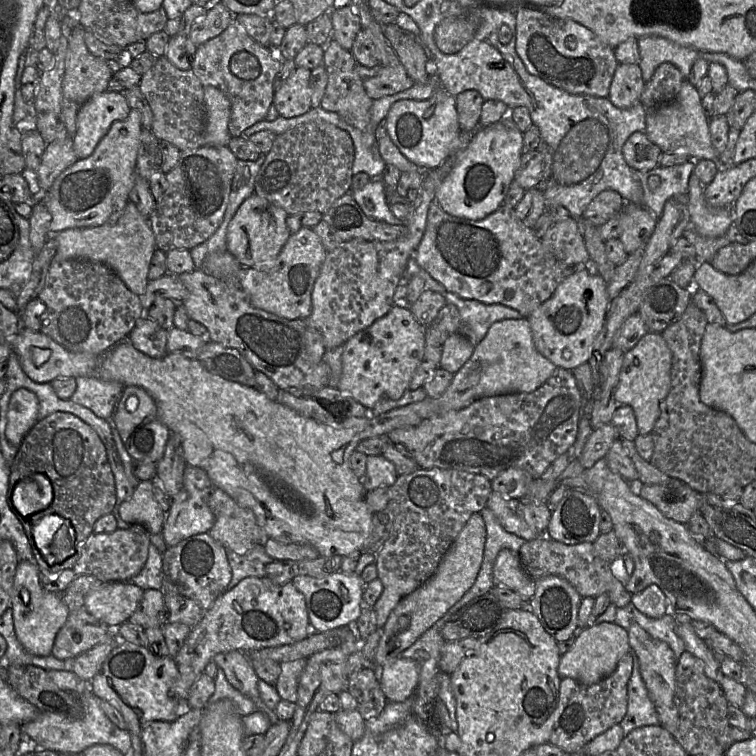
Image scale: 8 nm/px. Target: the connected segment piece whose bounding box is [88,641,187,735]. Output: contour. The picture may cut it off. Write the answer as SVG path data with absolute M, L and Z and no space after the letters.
M120 641L88 682L88 688L96 697L107 701L122 714L130 735L140 735L144 724L173 721L187 711L186 702L174 697L177 678L178 669L174 658L155 656L144 646Z

